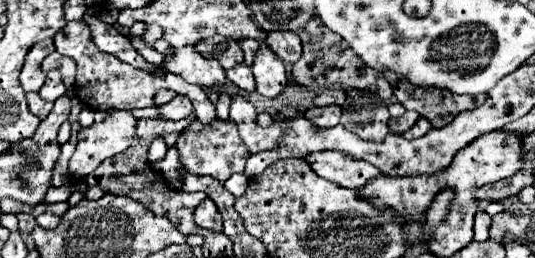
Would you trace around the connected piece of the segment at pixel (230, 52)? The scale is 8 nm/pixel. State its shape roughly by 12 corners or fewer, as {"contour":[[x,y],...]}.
{"contour":[[226,36],[198,42],[196,50],[216,58],[224,70],[244,61],[240,46]]}

